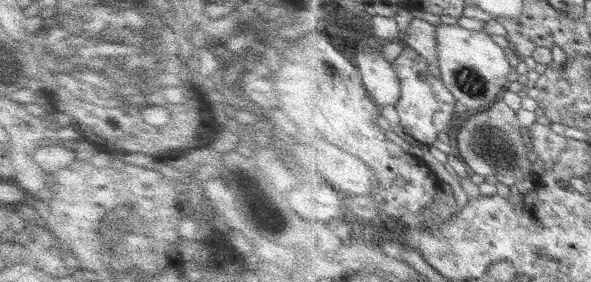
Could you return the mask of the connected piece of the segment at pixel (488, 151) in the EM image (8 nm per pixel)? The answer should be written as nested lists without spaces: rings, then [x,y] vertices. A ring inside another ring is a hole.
[[[505,100],[497,101],[483,116],[473,115],[471,121],[467,121],[460,130],[458,147],[470,173],[485,177],[495,175],[511,188],[525,179],[536,183],[538,178],[533,169],[537,155],[535,151],[529,154],[523,138],[523,125],[517,119],[517,112]]]

